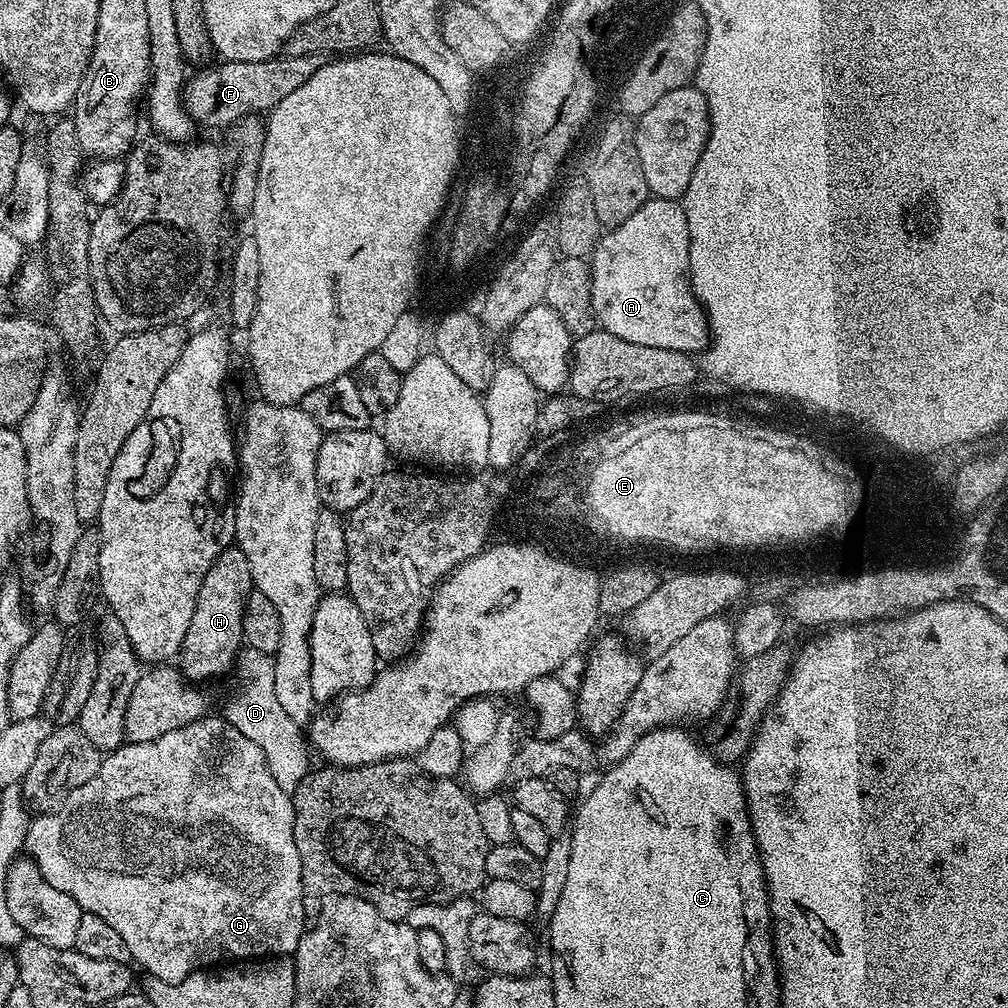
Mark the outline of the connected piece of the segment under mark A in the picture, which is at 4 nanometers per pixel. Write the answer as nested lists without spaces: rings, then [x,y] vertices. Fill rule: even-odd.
[[[649,198],[626,222],[622,222],[617,228],[605,231],[596,243],[596,248],[590,257],[590,271],[592,274],[592,312],[596,315],[596,323],[603,331],[614,334],[626,342],[638,342],[638,346],[658,346],[658,350],[678,350],[689,354],[703,353],[710,344],[708,330],[708,315],[704,313],[704,307],[698,303],[692,293],[692,284],[688,280],[688,263],[690,262],[690,230],[686,226],[686,214],[680,200],[661,200]]]

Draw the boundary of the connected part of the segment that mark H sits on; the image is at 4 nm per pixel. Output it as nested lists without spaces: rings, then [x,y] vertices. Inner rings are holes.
[[[235,546],[225,548],[222,554],[218,554],[210,570],[206,570],[206,578],[202,578],[194,618],[190,618],[186,638],[180,647],[178,667],[189,682],[204,682],[200,680],[212,680],[223,672],[233,671],[244,644],[244,597],[251,591],[252,575],[246,554]]]

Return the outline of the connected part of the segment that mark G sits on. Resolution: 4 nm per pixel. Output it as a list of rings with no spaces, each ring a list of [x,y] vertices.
[[[206,714],[202,719],[190,722],[178,730],[170,730],[170,734],[154,738],[154,742],[125,742],[107,753],[101,759],[100,769],[90,782],[78,786],[60,800],[55,810],[45,811],[29,823],[23,844],[23,851],[38,866],[42,878],[46,878],[50,886],[54,886],[54,890],[70,894],[70,898],[74,898],[74,902],[78,902],[83,911],[98,914],[98,918],[106,921],[122,938],[122,942],[126,942],[126,950],[130,950],[132,960],[140,963],[148,976],[162,978],[162,982],[171,984],[178,983],[191,972],[219,965],[229,958],[239,962],[253,958],[287,957],[295,953],[298,942],[306,931],[306,889],[302,878],[302,862],[298,858],[298,846],[294,846],[294,810],[291,795],[274,782],[262,750],[254,742],[250,742],[241,731],[236,730],[223,715],[212,715]]]

